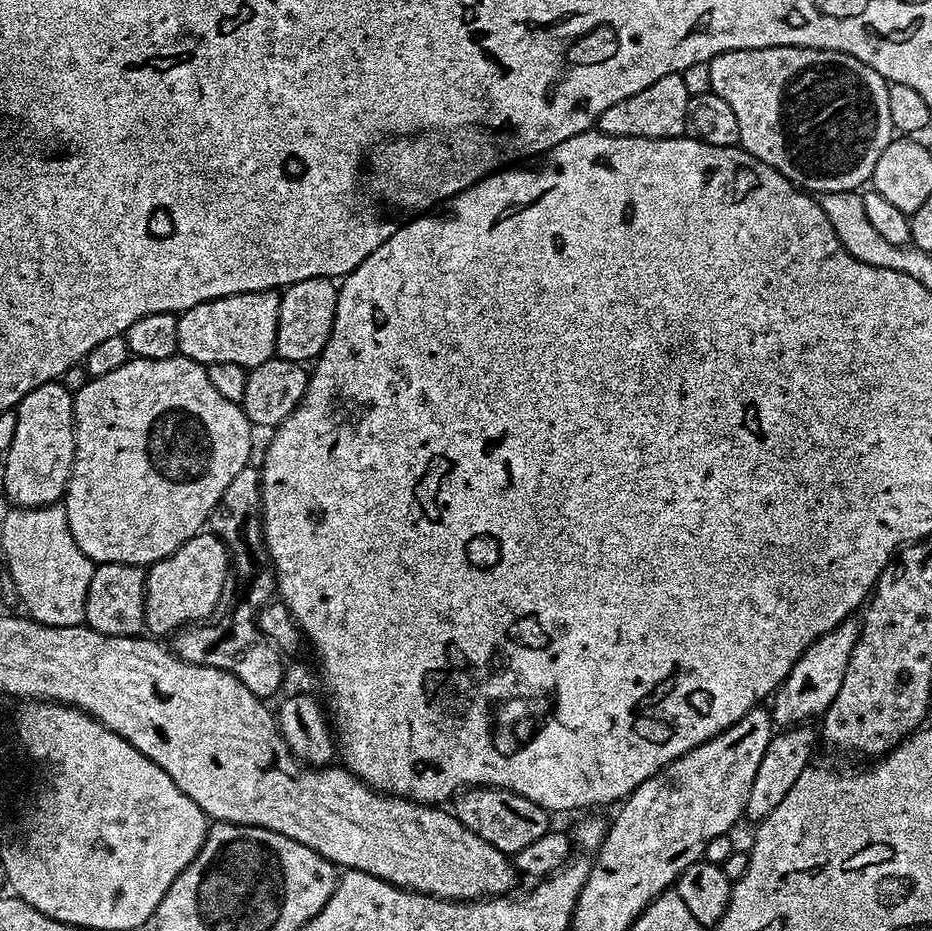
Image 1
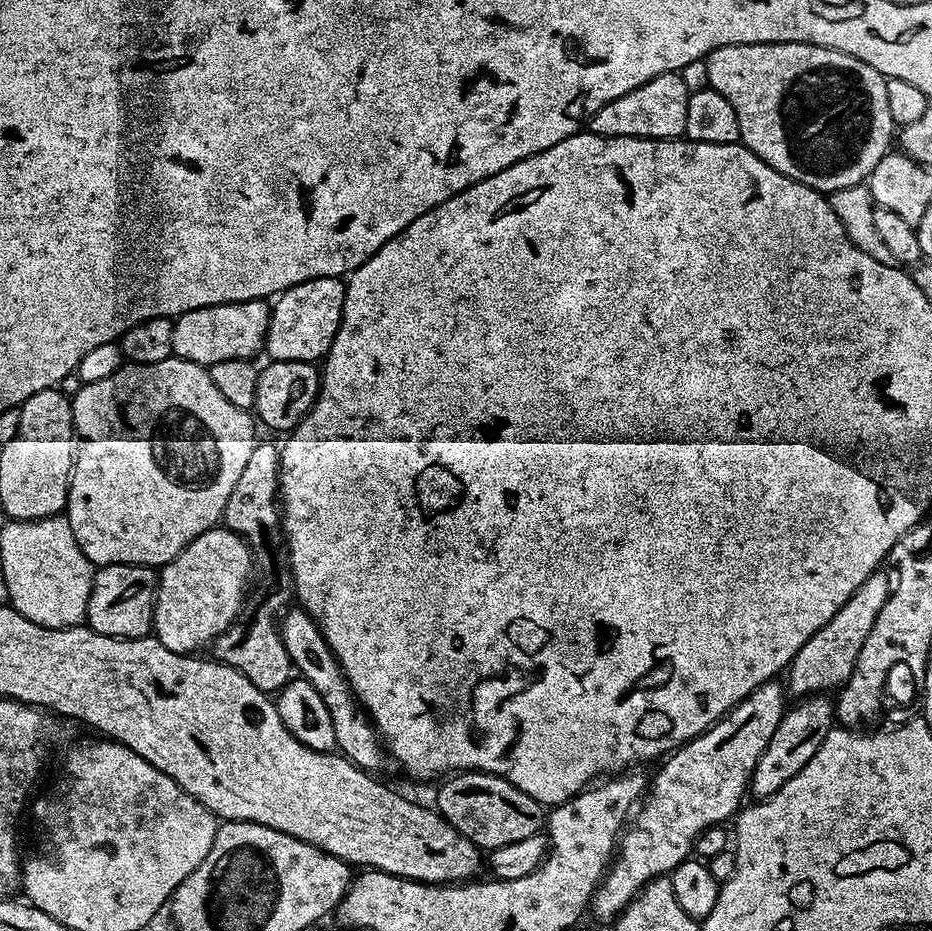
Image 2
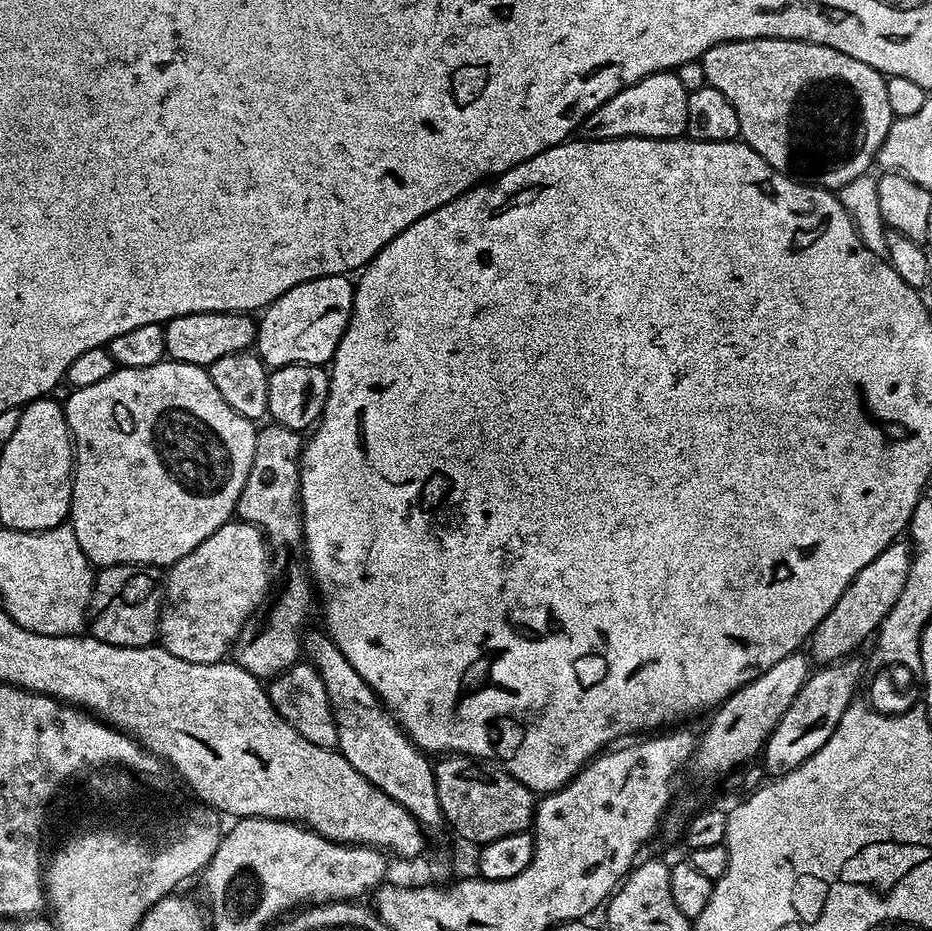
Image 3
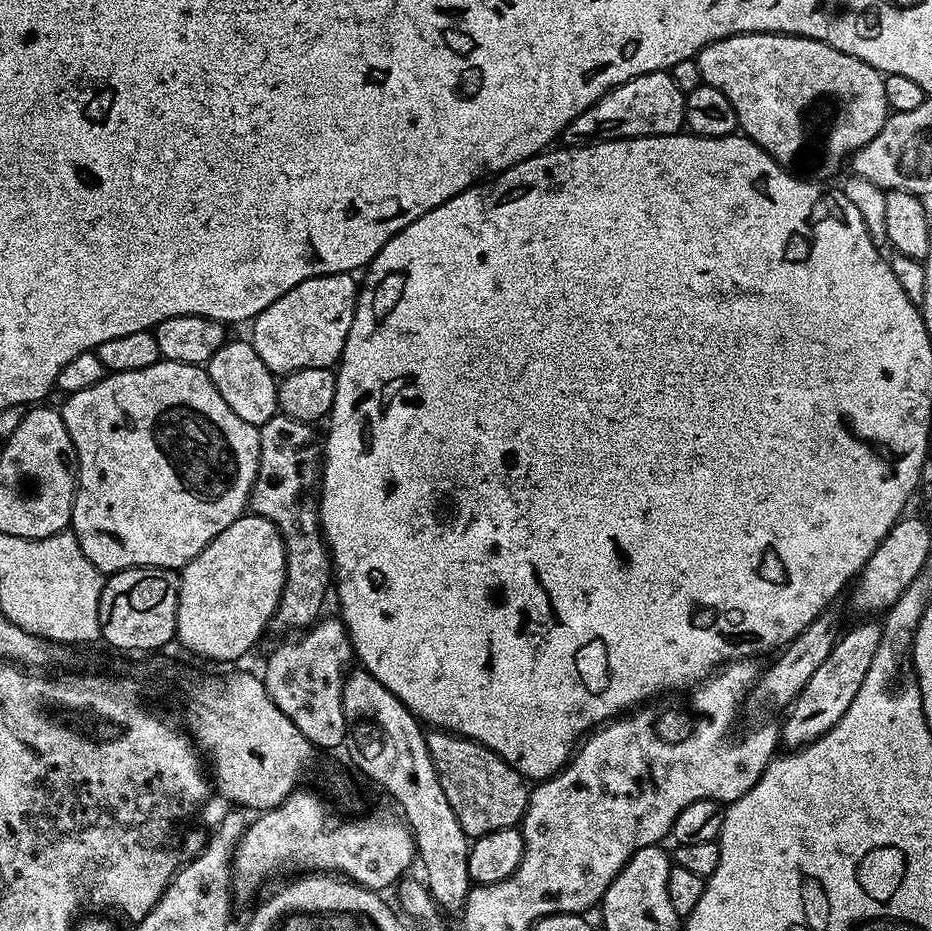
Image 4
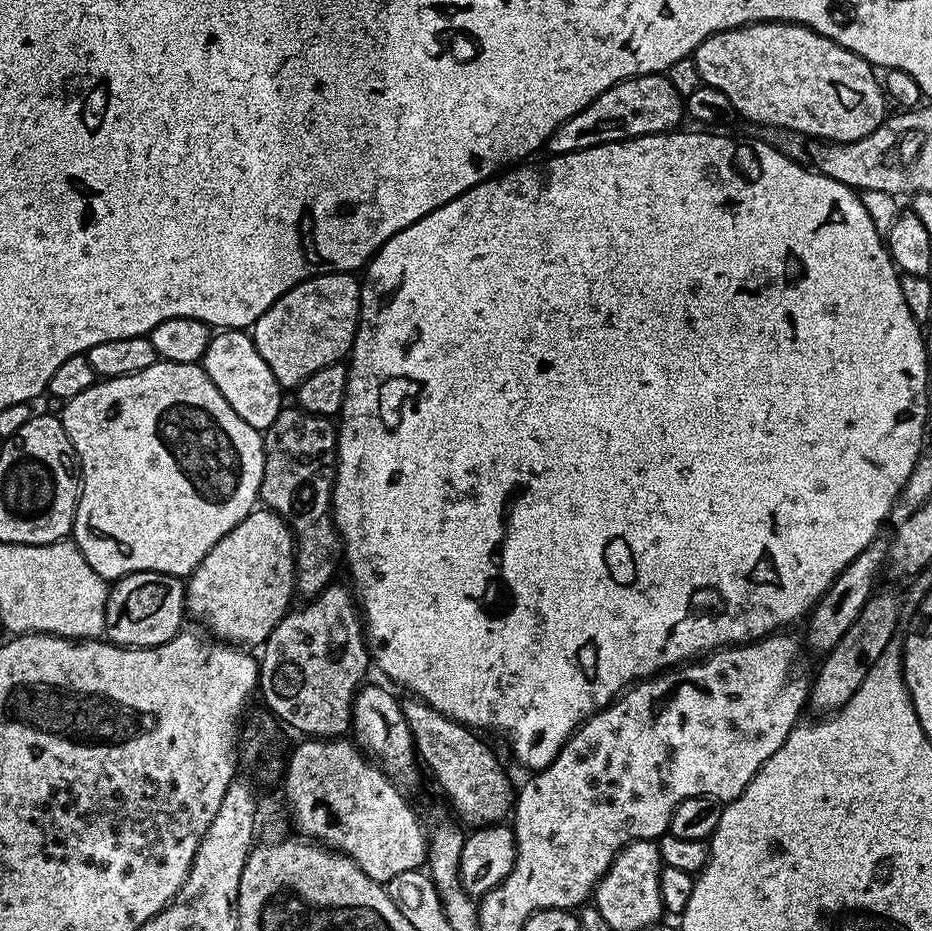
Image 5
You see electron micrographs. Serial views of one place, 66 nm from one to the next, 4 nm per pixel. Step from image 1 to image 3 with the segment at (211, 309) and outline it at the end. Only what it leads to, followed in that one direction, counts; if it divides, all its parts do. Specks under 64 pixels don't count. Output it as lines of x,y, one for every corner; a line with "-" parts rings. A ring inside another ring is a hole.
199,312
174,318
164,325
167,359
207,366
218,362
218,358
226,358
226,354
251,349
258,327
257,321
252,319
242,312

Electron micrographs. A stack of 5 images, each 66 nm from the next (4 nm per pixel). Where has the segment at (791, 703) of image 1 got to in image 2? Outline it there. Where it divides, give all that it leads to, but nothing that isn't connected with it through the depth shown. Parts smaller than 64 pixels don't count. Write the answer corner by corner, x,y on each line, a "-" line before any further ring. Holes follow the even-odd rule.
887,571
871,572
854,590
854,594
850,594
838,614
834,614
834,618
830,618
830,622
826,622
826,626
822,626
822,630
818,630
818,634
814,634
810,642
798,650
786,669
786,692
789,697
812,698
817,694
828,694
831,688
839,689
848,681
854,670
854,662
858,662
858,654
862,654
862,642
866,642
870,626
874,626
874,618
878,618
878,610
886,606
889,587
890,576

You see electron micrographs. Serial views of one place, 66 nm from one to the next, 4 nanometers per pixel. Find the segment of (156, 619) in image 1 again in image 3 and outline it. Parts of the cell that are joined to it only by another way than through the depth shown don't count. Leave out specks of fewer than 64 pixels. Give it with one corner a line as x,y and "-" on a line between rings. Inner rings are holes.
233,518
218,530
214,530
210,538
198,542
198,546
190,550
190,554
186,554
167,569
164,611
160,614
159,643
167,652
174,654
174,658
182,658
186,662
221,663
231,653
233,644
240,637
240,631
248,627
257,615
256,607
263,602
264,595
268,592
271,567
273,568
268,541
264,539
263,532
253,524

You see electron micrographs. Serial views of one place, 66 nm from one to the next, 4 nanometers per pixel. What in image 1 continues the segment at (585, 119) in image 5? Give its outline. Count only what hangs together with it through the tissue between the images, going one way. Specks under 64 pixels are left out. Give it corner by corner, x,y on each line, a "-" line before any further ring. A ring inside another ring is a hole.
683,75
658,78
658,82
646,86
646,90
638,90
638,94
622,98
622,102
614,102
610,110
601,114
598,121
599,131
607,136
641,136
655,140
668,140
671,136
685,135
688,126
686,106
689,99

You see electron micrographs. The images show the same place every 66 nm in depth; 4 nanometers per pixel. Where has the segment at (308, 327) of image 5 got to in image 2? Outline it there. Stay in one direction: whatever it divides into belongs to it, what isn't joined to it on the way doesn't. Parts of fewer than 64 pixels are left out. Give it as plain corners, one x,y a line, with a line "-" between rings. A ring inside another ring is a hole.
323,276
296,284
275,297
263,346
267,359
316,362
327,356
342,322
345,287
341,277

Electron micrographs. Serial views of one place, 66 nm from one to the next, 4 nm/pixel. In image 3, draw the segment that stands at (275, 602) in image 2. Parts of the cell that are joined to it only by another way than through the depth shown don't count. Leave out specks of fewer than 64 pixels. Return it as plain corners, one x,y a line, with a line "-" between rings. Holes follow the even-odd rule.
268,422
263,427
256,433
254,462
250,474
246,474
246,486
238,494
235,515
259,528
274,553
275,563
284,564
284,592
277,594
276,605
264,617
253,619
240,631
230,656
242,670
254,674
261,682
268,682
301,659
302,633
312,600
314,604
314,585
304,550
304,518
298,507
302,436
281,424

